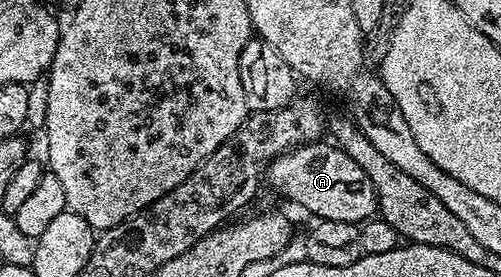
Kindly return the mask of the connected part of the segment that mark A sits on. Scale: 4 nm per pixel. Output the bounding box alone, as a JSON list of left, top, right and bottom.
[264,140,379,225]

